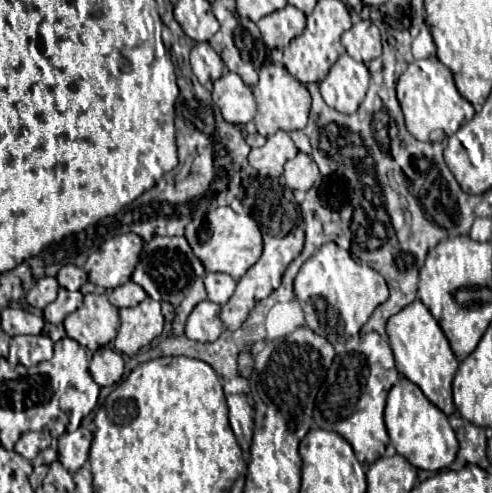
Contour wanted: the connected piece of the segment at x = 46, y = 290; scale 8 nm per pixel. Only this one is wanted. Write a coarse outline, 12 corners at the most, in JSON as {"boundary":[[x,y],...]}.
{"boundary":[[41,278],[27,292],[27,302],[45,308],[57,298],[55,278]]}

